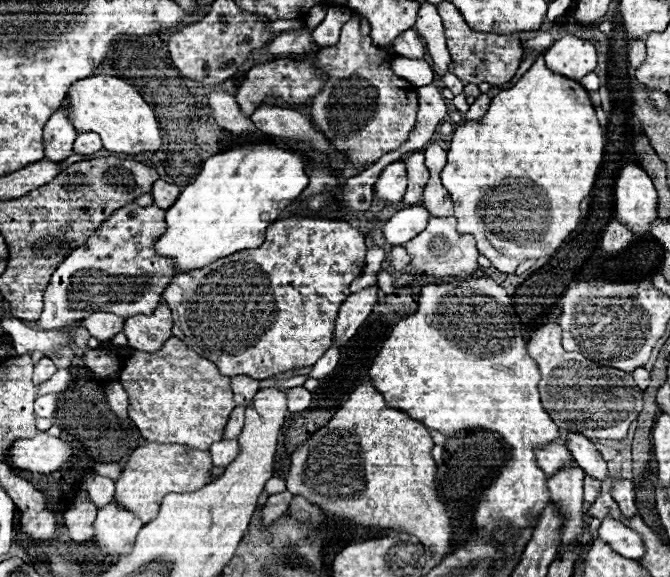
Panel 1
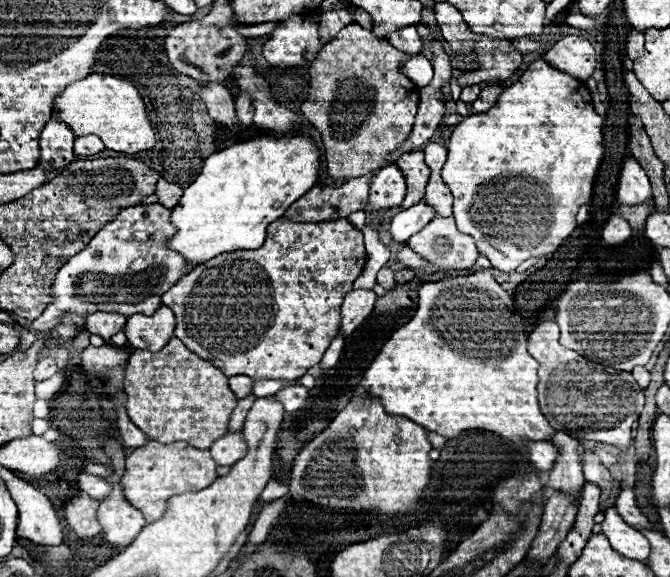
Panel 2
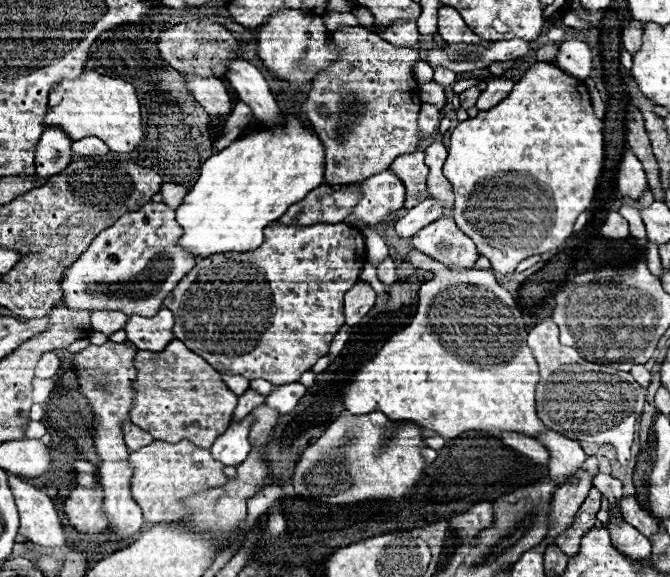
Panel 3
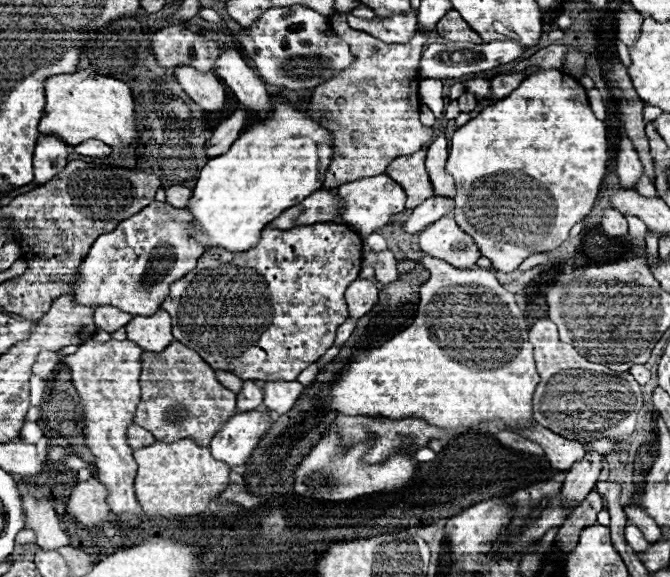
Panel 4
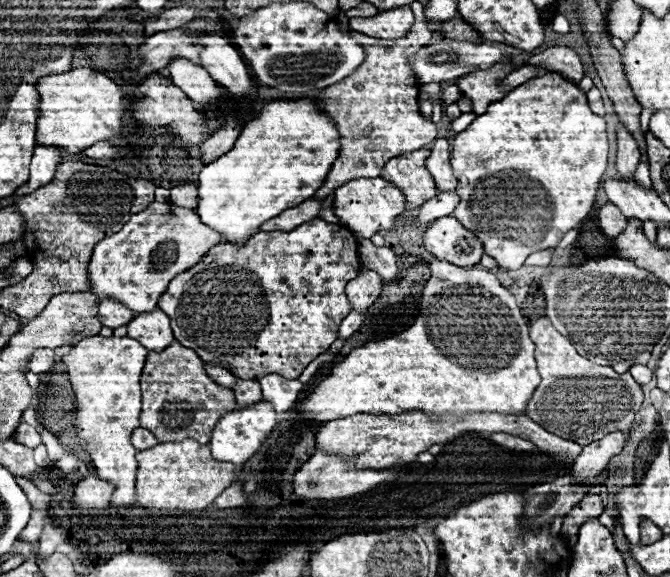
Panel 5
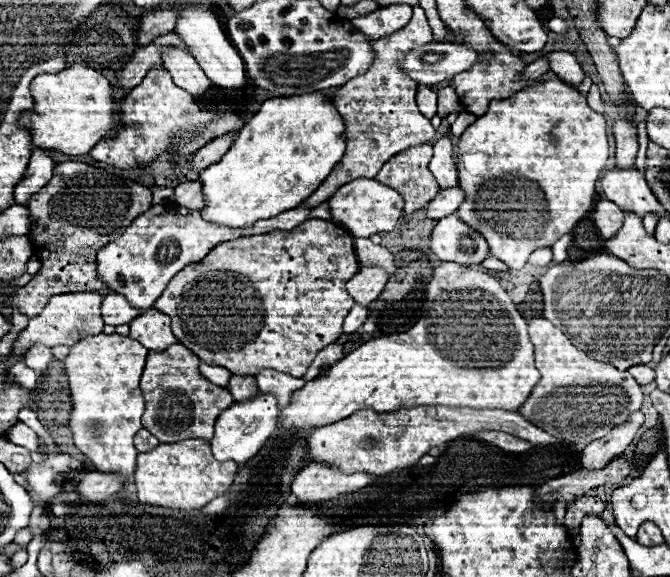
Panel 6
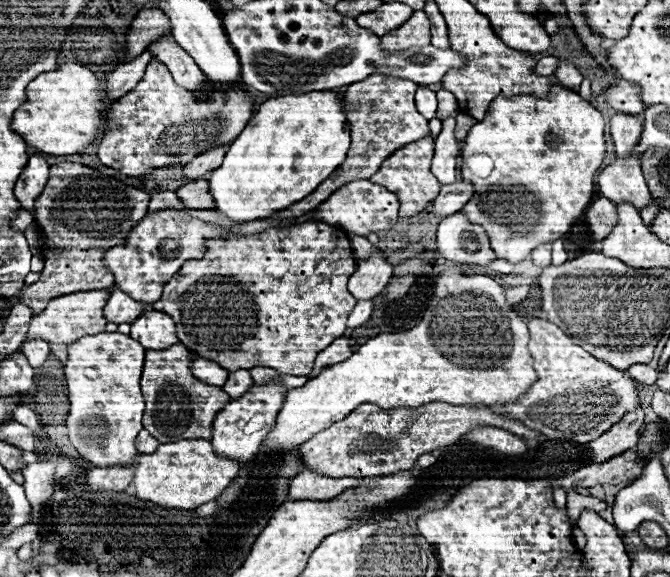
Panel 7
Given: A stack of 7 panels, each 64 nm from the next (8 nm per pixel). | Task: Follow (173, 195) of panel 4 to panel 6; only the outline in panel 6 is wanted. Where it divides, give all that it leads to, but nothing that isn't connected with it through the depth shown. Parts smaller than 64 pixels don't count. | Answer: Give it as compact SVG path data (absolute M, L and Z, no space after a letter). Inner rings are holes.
M182 182L174 190L176 194L176 204L184 206L188 210L202 210L206 206L204 202L204 192L202 192L202 182Z

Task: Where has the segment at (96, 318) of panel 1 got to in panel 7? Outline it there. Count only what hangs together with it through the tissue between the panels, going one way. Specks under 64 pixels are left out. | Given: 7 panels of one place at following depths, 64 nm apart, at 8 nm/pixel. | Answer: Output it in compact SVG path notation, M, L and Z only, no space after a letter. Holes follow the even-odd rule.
M114 290L112 298L106 302L104 306L104 316L108 322L116 322L116 324L132 324L140 314L144 314L148 306L144 302L136 302L134 298L130 298L128 294L124 294L122 290Z

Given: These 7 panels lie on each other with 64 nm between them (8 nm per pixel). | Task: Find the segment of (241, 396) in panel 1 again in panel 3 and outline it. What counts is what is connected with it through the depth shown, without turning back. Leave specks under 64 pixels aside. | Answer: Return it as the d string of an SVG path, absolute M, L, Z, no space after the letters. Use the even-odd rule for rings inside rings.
M222 374L222 380L228 384L228 388L234 392L234 394L244 394L250 386L250 380L246 378L240 378L240 376L234 376L234 374Z

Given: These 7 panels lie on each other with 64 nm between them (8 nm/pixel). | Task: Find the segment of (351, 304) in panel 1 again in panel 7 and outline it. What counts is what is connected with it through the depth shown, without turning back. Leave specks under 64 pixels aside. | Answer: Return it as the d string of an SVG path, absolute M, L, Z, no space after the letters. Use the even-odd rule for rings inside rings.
M370 254L368 258L358 260L356 272L350 276L348 290L356 300L376 298L390 282L392 268L394 266L384 256Z

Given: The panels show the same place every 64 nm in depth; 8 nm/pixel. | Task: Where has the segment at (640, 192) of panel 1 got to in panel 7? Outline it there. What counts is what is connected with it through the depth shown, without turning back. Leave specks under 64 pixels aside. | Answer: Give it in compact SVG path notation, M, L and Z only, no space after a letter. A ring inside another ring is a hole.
M614 114L610 118L610 134L616 144L616 156L626 158L632 156L634 146L642 134L642 122L636 114Z

